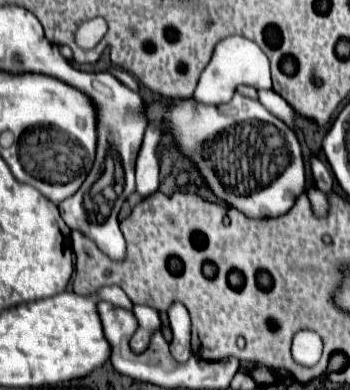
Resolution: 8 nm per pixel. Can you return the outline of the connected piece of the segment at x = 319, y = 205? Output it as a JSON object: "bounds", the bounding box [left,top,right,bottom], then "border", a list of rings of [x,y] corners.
{"bounds":[307,186,329,216],"border":[[[309,186],[307,188],[307,196],[309,196],[309,202],[311,202],[311,210],[317,214],[317,216],[325,216],[327,214],[327,206],[329,206],[329,200],[327,200],[327,194],[317,190],[315,186]]]}

